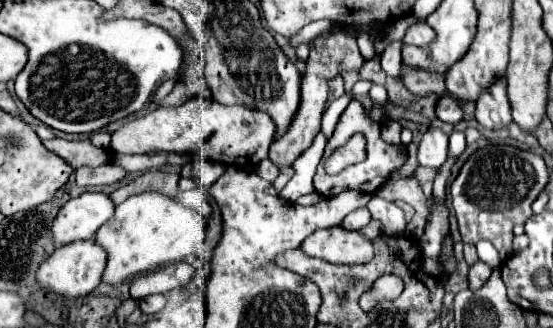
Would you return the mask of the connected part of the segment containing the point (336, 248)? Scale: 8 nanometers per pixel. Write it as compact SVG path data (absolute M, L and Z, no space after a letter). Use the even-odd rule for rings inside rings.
M328 227L314 231L302 249L330 263L368 263L374 257L374 245L360 231L348 231L340 227Z

